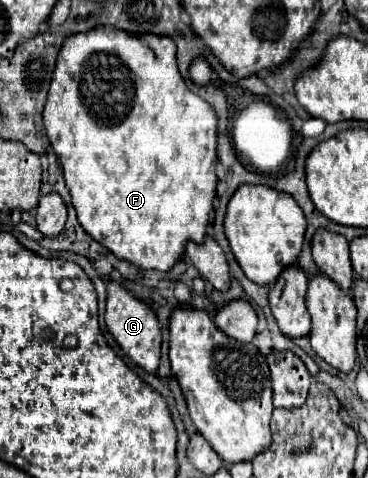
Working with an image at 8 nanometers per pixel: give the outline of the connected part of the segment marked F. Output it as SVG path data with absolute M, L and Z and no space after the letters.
M96 27L86 33L68 35L56 57L56 67L52 73L52 83L46 97L42 119L44 119L46 135L52 143L52 149L58 155L58 161L62 165L66 187L72 195L72 205L78 213L80 225L90 237L94 237L100 245L110 249L118 259L126 259L140 269L166 271L166 269L172 269L174 261L182 257L186 241L202 243L204 233L206 233L204 227L210 221L208 215L212 211L212 197L216 193L216 181L218 181L212 167L212 161L216 159L216 113L202 97L192 95L192 91L186 87L176 67L176 45L170 37L148 33L148 47L146 47L140 37L122 29Z

